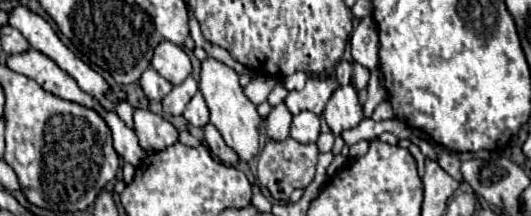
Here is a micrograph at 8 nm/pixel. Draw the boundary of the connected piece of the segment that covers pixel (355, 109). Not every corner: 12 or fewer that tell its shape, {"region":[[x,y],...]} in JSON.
{"region":[[337,87],[323,117],[335,135],[363,119],[355,87]]}

